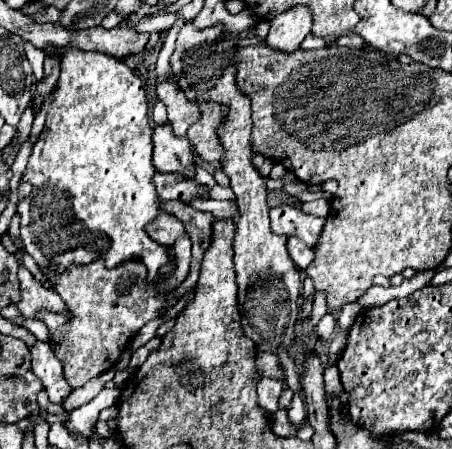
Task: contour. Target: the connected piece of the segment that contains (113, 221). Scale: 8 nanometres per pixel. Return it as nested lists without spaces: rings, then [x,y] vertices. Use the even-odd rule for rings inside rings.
[[[60,50],[60,78],[58,78],[58,90],[54,94],[54,100],[50,104],[48,116],[46,116],[46,124],[44,130],[38,138],[38,142],[34,144],[32,156],[28,160],[28,166],[24,170],[24,180],[32,184],[32,192],[30,196],[26,196],[24,200],[18,202],[18,212],[20,212],[20,238],[24,244],[26,254],[30,254],[38,268],[48,276],[52,270],[56,270],[56,274],[62,274],[70,264],[80,264],[80,266],[88,266],[94,260],[104,260],[106,268],[116,268],[118,264],[122,264],[124,260],[138,260],[148,268],[148,282],[160,282],[166,276],[160,272],[162,266],[170,264],[170,256],[168,256],[168,248],[160,246],[158,242],[154,242],[148,232],[146,226],[156,220],[162,214],[162,200],[156,194],[152,176],[156,174],[156,168],[152,164],[152,122],[148,118],[148,100],[146,100],[146,92],[144,92],[144,84],[140,82],[140,78],[118,58],[114,56],[106,56],[106,54],[98,54],[98,52],[82,52],[82,50]]]

